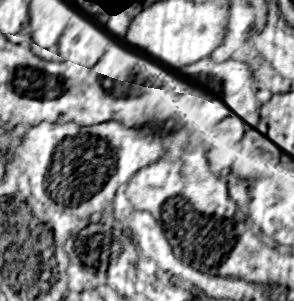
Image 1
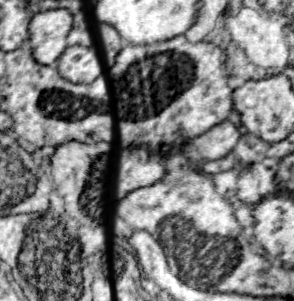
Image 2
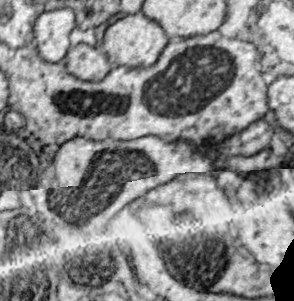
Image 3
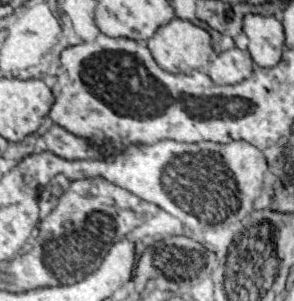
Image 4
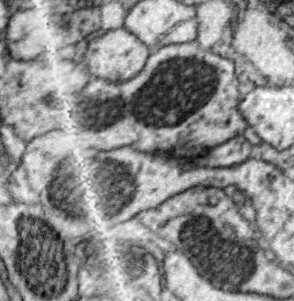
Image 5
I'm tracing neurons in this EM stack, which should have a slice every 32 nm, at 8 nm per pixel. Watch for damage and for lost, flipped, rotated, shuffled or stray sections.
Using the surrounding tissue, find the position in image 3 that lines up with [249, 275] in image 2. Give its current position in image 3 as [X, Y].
[237, 278]

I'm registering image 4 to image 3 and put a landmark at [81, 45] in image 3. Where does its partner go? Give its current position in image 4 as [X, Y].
[236, 49]

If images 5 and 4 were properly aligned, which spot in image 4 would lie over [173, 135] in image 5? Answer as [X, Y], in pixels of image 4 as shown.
[122, 127]

